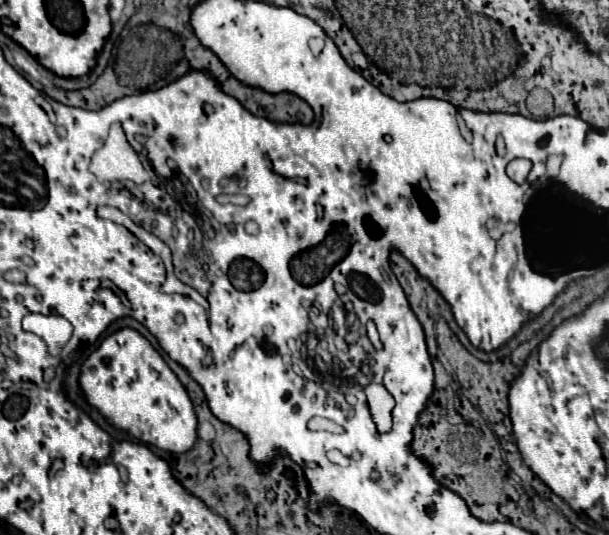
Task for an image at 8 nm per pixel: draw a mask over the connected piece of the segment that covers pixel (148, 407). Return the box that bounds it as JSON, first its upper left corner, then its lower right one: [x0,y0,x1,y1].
[79,328,197,454]

